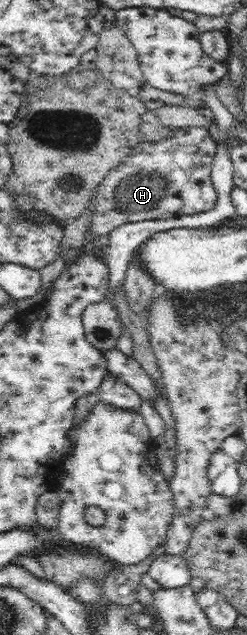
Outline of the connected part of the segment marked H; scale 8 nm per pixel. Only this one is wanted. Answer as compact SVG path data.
M203 127L174 128L175 134L164 141L141 141L120 165L110 169L90 195L93 209L85 247L94 238L106 243L110 231L125 223L150 219L201 215L210 211L217 201L211 180L211 167L216 153L217 136Z

